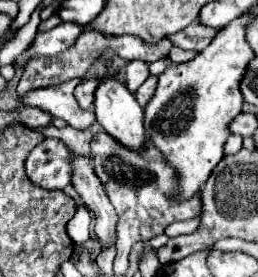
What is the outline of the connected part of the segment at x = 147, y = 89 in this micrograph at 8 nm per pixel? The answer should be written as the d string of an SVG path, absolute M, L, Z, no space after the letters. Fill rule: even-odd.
M151 75L151 77L135 91L135 97L137 97L137 101L139 101L143 107L147 107L149 99L153 97L153 93L155 93L155 83L157 83L157 77Z

